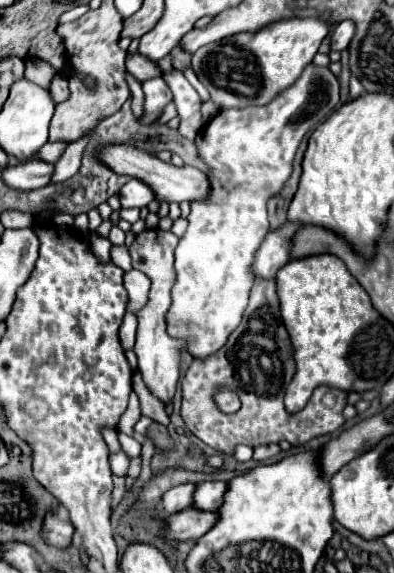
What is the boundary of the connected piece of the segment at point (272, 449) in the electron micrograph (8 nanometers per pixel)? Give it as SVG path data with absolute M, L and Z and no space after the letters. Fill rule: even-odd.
M279 444L260 445L254 449L253 459L262 461L269 459L281 452Z

